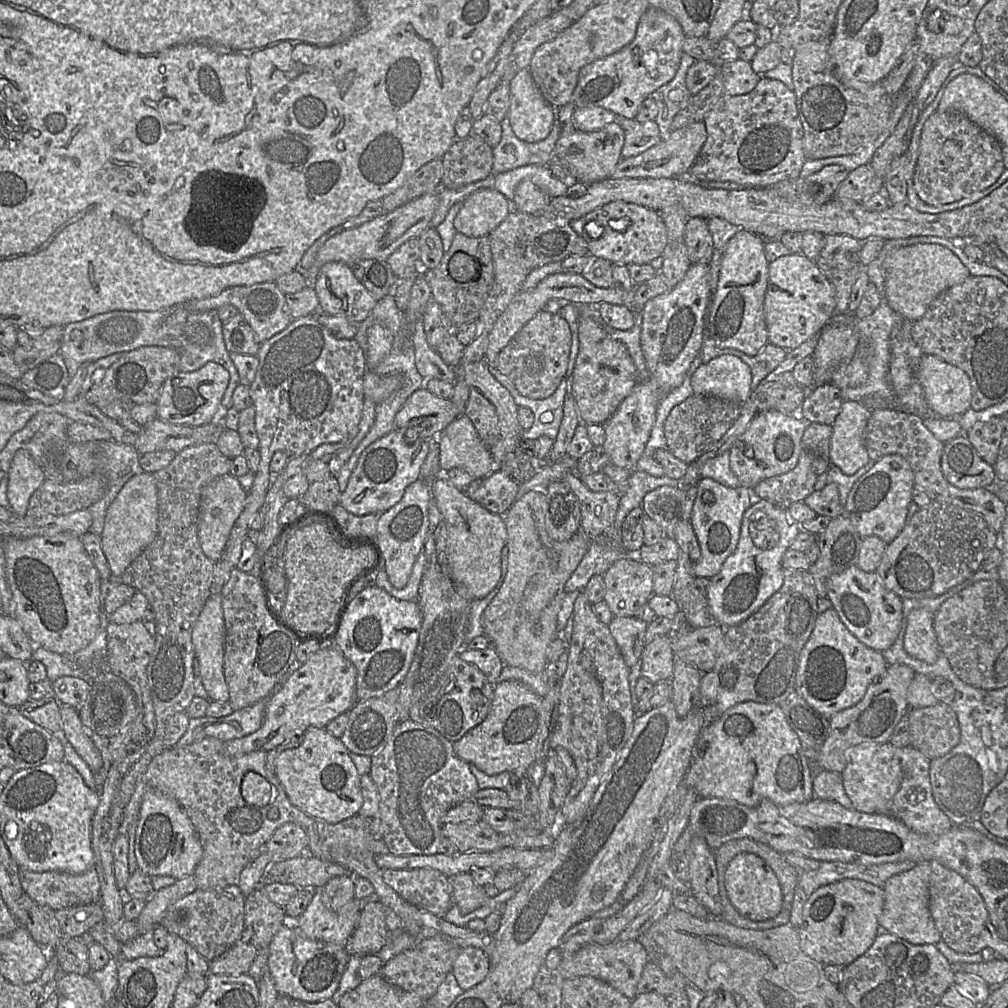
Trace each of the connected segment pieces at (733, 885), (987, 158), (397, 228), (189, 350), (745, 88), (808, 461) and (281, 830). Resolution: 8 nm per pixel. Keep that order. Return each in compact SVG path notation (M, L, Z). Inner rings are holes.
M755 854L736 855L726 868L724 884L732 905L746 918L765 921L777 916L781 911L783 894L778 878L769 865Z
M936 111L924 123L913 184L928 205L950 204L992 186L1006 170L1001 144L963 113Z
M438 192L424 194L392 212L334 235L319 249L313 266L306 273L308 286L313 286L320 268L328 262L342 262L351 266L367 259L387 260L402 244L411 238L418 238L423 231L430 227L438 203Z
M184 305L157 311L115 310L65 325L59 354L64 360L70 379L85 362L95 362L115 353L145 346L162 346L175 350L180 357L181 372L192 372L207 362L215 362L229 373L229 383L220 404L221 415L231 407L233 392L240 384L239 373L225 348L222 323L216 310L192 312Z
M741 59L723 62L719 72L723 81L723 95L728 96L751 92L761 78L754 72L750 62Z
M802 450L796 467L781 475L766 478L756 484L751 490L755 499L764 499L770 503L787 509L793 503L803 502L804 499L815 491L815 483L819 475L827 472L831 463L822 456Z
M295 823L280 826L267 842L272 863L296 858L307 853L308 838Z

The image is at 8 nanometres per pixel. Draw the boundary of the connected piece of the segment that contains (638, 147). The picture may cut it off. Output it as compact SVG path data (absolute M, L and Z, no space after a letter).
M617 116L615 121L624 131L622 158L637 156L661 141L655 120L639 122L635 118Z

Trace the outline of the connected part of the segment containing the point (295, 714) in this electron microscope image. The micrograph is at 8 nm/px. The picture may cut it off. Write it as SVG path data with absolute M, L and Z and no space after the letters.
M320 647L267 698L261 727L241 739L224 742L225 753L239 757L258 750L268 752L294 736L305 733L310 727L325 729L330 721L348 713L356 704L356 674L354 665L337 647Z

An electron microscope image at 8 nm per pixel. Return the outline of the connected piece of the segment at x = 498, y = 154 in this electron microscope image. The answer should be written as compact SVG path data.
M552 106L552 110L554 122L549 135L545 139L534 143L520 140L514 134L508 116L500 121L502 127L501 140L492 148L493 174L506 172L527 164L547 166L551 156L554 155L556 142L561 134L559 107Z

